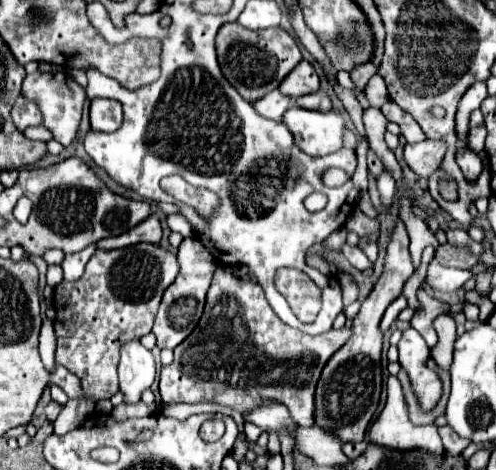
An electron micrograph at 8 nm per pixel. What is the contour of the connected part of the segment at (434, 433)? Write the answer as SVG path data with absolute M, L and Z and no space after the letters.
M398 377L388 379L388 399L380 417L370 429L370 441L396 449L424 447L432 453L444 453L442 441L438 437L438 427L434 423L414 425L410 421L408 405Z

